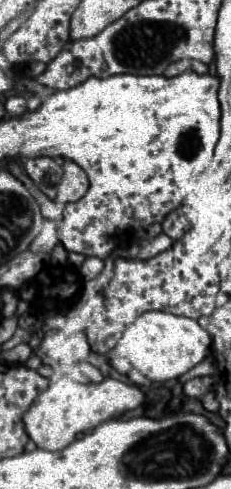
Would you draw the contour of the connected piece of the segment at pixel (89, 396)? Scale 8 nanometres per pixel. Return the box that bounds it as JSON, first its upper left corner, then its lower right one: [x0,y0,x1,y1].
[22,377,144,451]

